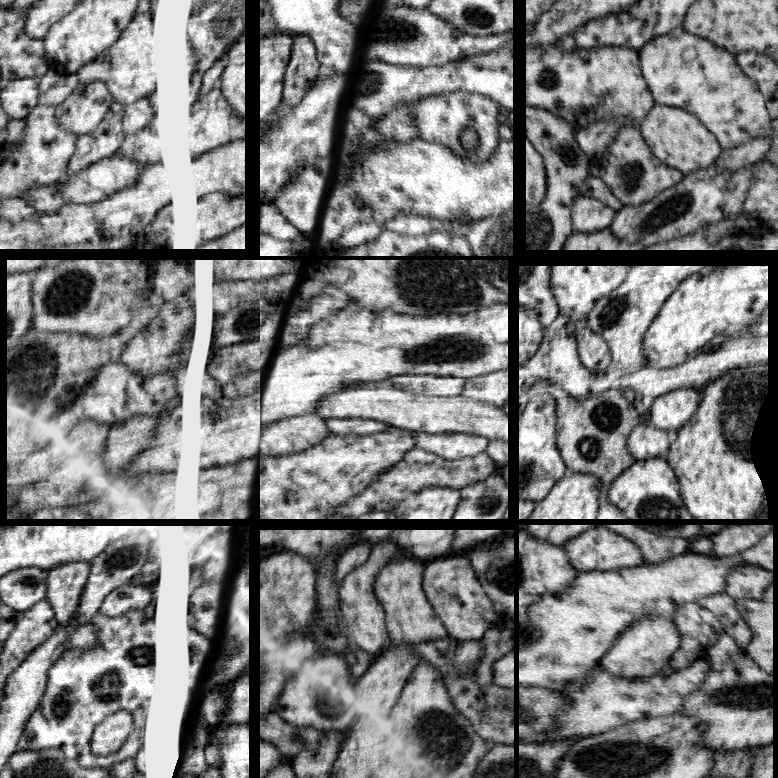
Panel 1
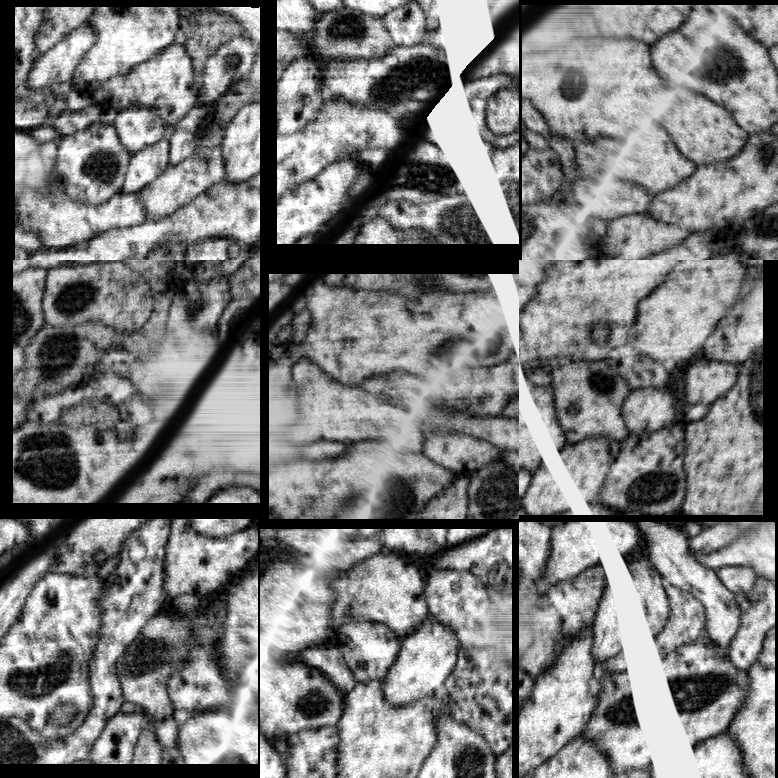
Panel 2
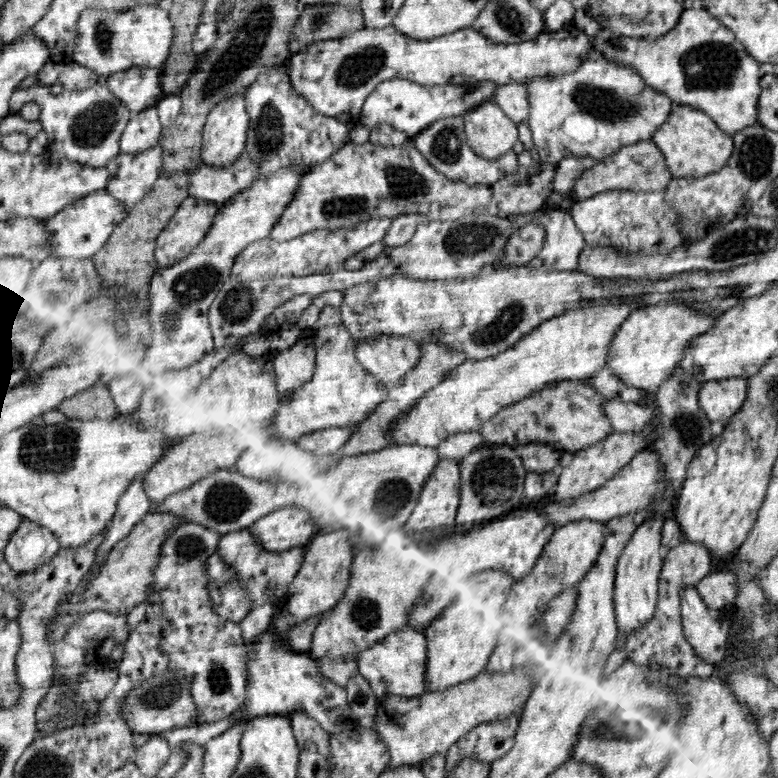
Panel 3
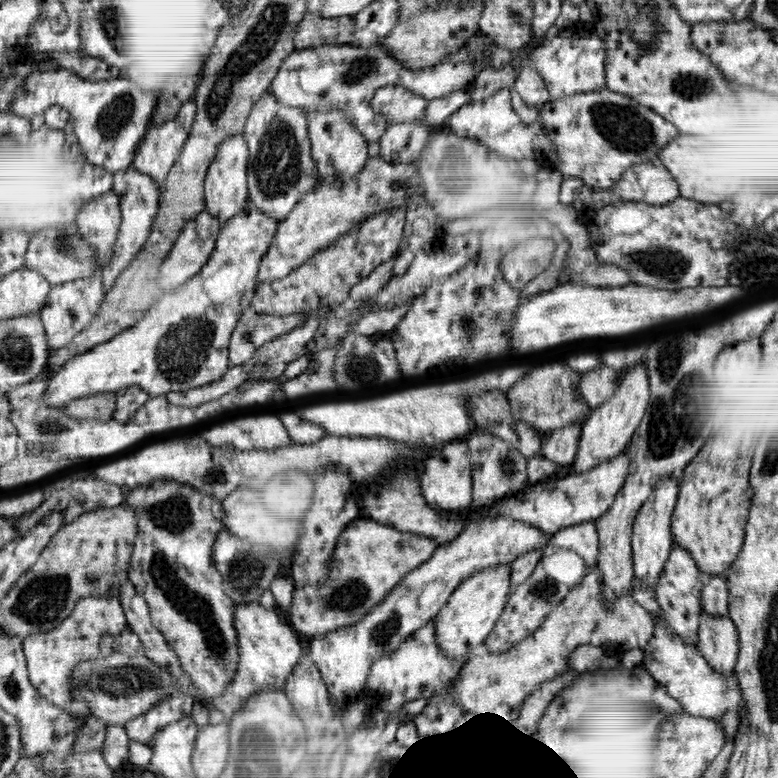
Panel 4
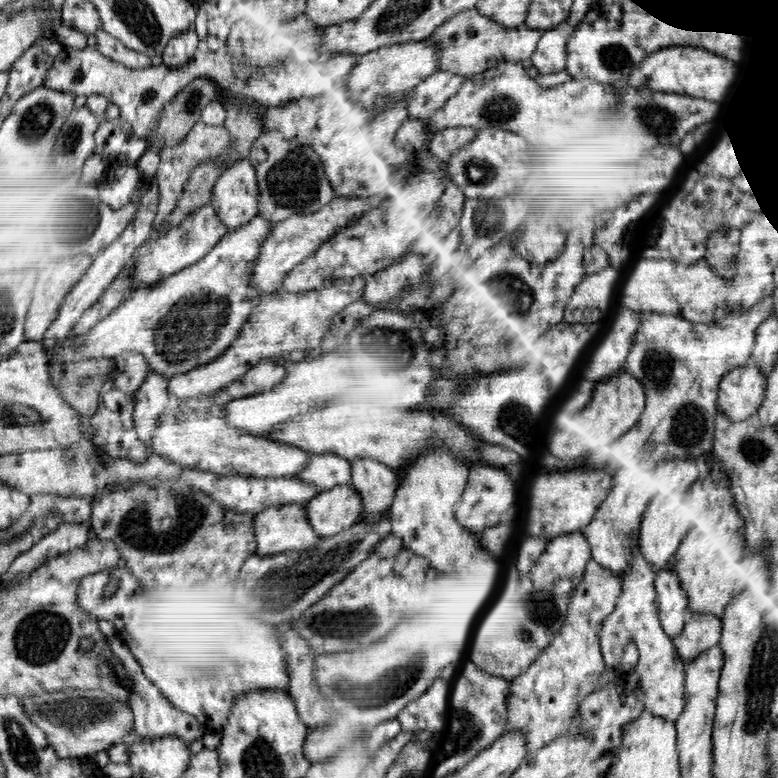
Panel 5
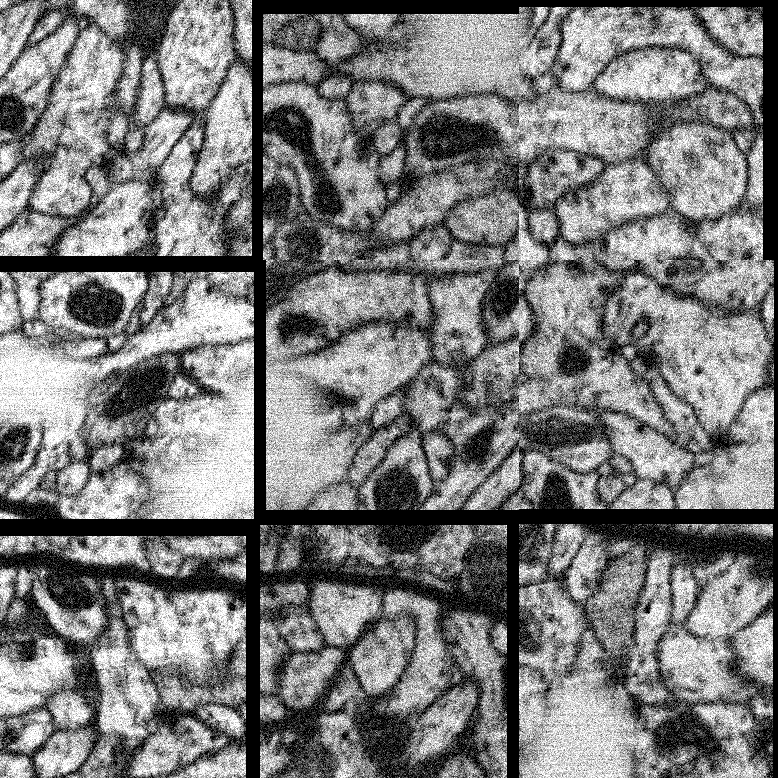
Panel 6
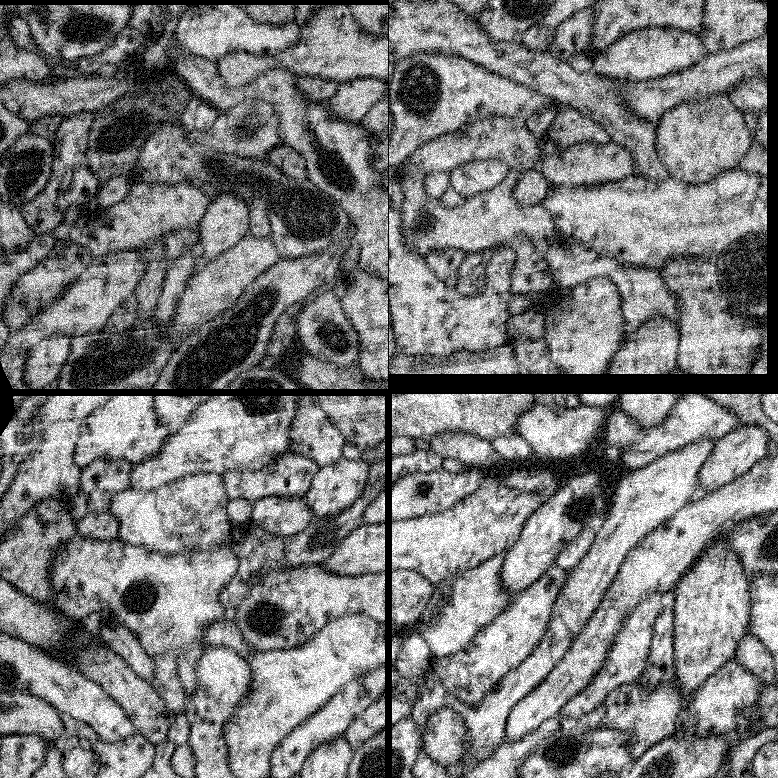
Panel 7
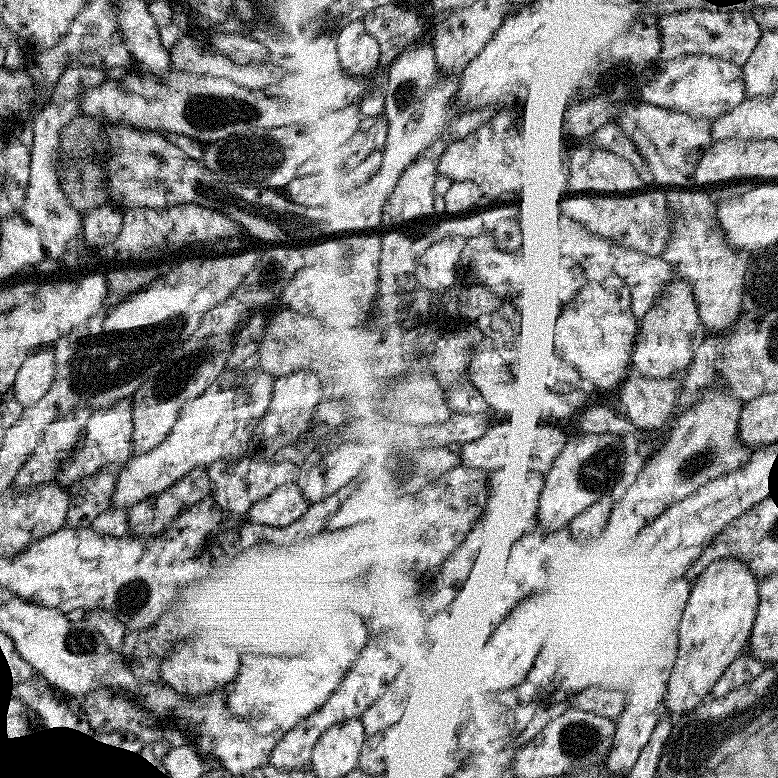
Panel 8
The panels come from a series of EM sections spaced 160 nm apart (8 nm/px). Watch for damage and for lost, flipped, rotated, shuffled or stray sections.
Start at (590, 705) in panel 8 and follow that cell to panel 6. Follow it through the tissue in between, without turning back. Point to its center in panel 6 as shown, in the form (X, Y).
(163, 133)

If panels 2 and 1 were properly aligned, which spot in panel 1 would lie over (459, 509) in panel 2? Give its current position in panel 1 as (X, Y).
(451, 491)

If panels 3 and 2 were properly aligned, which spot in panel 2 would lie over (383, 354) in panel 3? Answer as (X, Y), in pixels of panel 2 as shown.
(368, 371)

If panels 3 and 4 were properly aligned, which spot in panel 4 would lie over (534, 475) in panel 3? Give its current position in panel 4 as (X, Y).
(540, 468)

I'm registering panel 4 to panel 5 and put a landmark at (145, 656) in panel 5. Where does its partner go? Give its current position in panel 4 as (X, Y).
(143, 628)

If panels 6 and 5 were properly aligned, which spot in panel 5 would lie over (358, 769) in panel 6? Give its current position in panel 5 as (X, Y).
(606, 516)

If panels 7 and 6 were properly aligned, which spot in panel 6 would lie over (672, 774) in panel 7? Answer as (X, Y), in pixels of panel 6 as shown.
(150, 242)

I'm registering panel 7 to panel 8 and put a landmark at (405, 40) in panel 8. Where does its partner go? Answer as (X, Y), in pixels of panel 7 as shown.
(412, 14)

